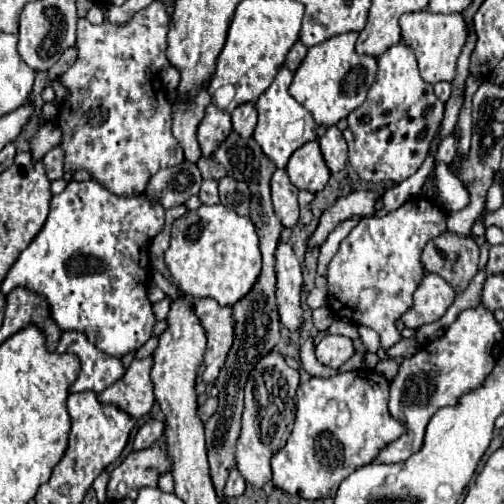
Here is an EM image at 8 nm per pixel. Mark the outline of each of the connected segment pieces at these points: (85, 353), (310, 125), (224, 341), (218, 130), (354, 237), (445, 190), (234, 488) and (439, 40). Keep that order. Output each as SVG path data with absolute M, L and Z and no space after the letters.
M62 332L56 352L58 354L72 352L80 358L82 370L76 382L70 386L70 392L92 390L98 394L116 380L120 380L124 374L124 366L120 358L108 356L106 352L94 348L94 344L90 344L86 336L82 336L80 332Z
M280 68L274 82L268 90L264 90L256 102L258 110L258 124L254 130L254 140L262 148L262 152L274 162L276 168L286 168L290 156L294 150L298 150L302 144L316 140L316 124L306 108L302 108L288 92L288 86L292 82L292 72L288 68Z
M212 298L196 300L196 316L208 338L202 378L206 384L212 384L218 378L218 370L222 368L226 352L234 340L234 320L230 316L230 306L220 306Z
M216 106L206 108L206 116L198 126L198 142L202 148L202 156L212 156L214 150L226 140L232 132L230 114L226 110L218 110Z
M414 196L382 218L360 220L340 242L340 248L328 266L328 306L336 312L334 316L376 330L384 350L400 342L400 332L394 322L410 308L414 288L424 276L420 262L422 248L426 246L426 240L444 230L446 214L432 206L424 196Z
M446 164L436 166L436 186L438 186L438 204L446 212L456 212L468 206L470 202L468 190L452 172L446 172Z
M234 468L234 472L230 472L228 482L226 482L226 486L224 486L224 496L226 496L226 498L236 498L236 496L244 494L244 490L246 490L246 482L244 482L244 478L240 476L240 472Z
M428 10L402 14L400 16L402 42L414 52L420 68L420 76L428 84L438 84L442 80L452 82L456 76L456 60L466 42L466 22L462 14L432 14Z

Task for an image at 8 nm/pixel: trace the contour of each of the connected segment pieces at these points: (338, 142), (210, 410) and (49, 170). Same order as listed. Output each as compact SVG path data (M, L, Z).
M330 126L326 134L318 140L322 156L330 172L340 172L348 162L348 148L342 132L336 126Z
M210 396L202 406L198 406L198 416L200 416L202 424L208 422L208 418L216 412L216 408L218 408L218 398L214 398L214 396Z
M60 146L52 148L52 150L44 156L42 162L44 162L44 166L46 166L46 176L48 176L50 182L54 182L54 180L62 180L62 174L64 174L64 170L62 170L64 154L62 154Z

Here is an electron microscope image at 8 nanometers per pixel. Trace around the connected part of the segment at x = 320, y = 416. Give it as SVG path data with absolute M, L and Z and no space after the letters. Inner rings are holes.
M360 368L356 372L340 372L332 378L316 378L312 376L310 380L302 382L298 386L296 394L296 420L294 420L294 430L286 442L286 446L272 456L272 482L276 488L282 488L290 494L298 494L300 498L306 500L320 500L334 496L338 490L338 484L350 476L356 468L362 468L374 458L378 458L378 452L386 448L386 444L394 442L404 434L406 428L398 420L394 420L386 408L388 404L388 380L370 370L370 368Z

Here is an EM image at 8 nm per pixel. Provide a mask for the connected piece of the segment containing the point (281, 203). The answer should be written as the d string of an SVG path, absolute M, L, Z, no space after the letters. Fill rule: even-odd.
M276 170L272 176L272 204L280 222L294 228L298 222L298 188L288 180L286 170Z

